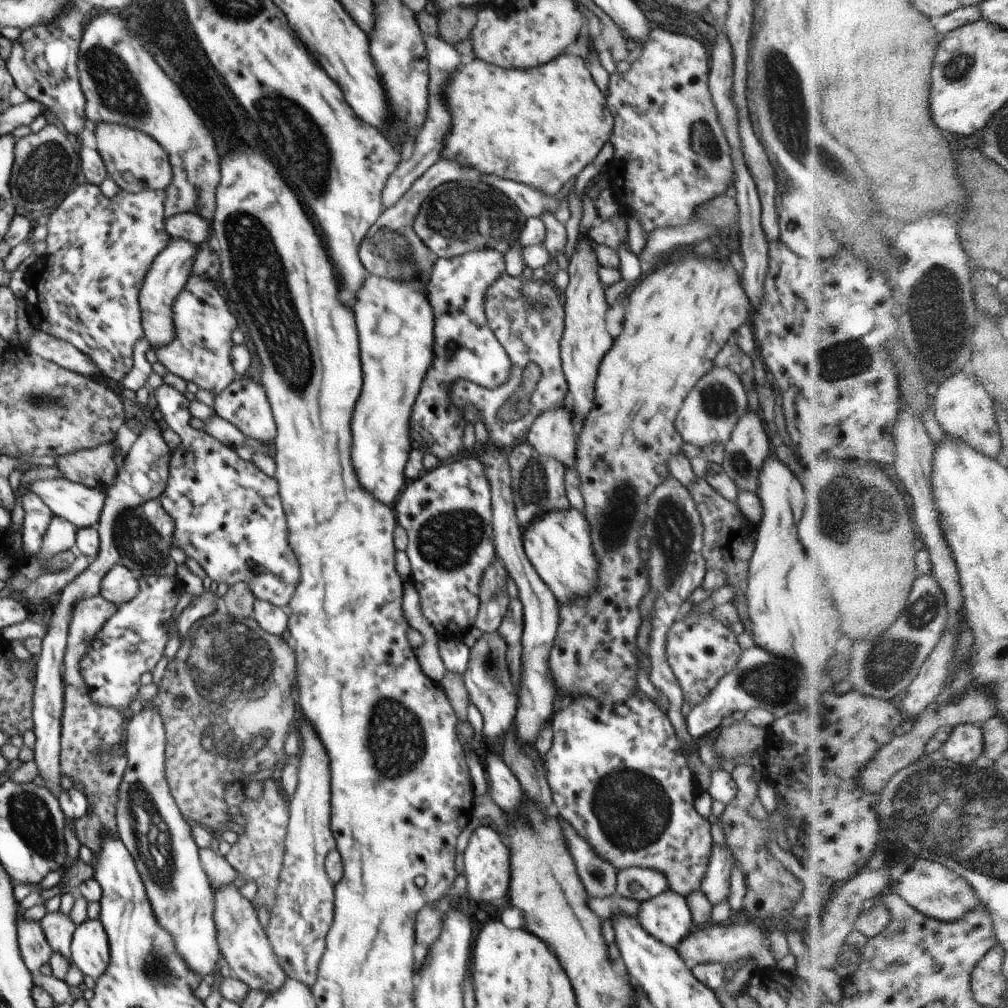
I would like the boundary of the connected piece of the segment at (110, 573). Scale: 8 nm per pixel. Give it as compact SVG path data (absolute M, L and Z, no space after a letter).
M116 564L104 574L100 582L100 596L118 606L138 596L138 579L123 565Z

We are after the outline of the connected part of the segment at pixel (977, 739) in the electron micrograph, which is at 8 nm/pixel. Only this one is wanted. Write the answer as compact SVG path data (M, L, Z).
M962 724L942 747L945 758L962 766L976 765L976 760L986 752L984 726Z

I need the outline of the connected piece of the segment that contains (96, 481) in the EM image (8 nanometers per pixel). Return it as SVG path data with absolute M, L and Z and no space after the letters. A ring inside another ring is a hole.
M114 443L98 446L96 449L80 450L74 454L60 455L56 468L64 479L82 484L88 488L106 490L114 484L120 463L117 462Z

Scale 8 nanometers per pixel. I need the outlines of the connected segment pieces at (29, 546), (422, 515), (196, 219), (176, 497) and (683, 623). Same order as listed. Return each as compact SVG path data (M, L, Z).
M32 492L18 494L20 504L24 510L24 519L22 522L22 552L26 556L32 557L40 551L42 538L48 530L48 526L53 521L53 513L50 508L44 504L36 494Z
M472 452L457 457L451 464L442 462L434 470L424 471L420 478L408 482L392 506L397 525L402 526L408 536L405 552L412 566L409 580L418 592L422 615L435 629L439 640L462 638L468 628L474 627L480 604L480 580L497 557L493 544L491 496L484 466L476 452Z
M182 213L165 218L165 228L171 238L182 238L192 244L204 244L213 236L210 220L193 213Z
M163 383L154 394L157 400L155 406L181 439L180 445L171 449L168 483L159 497L162 508L174 520L172 546L182 549L188 558L197 561L208 575L208 581L227 585L242 582L252 588L259 600L286 609L300 582L300 566L288 544L287 520L278 482L258 470L251 461L242 460L235 449L224 446L202 430L194 430L190 425L190 401L172 386Z
M690 612L689 615L677 619L670 626L666 638L668 664L680 684L683 701L692 706L702 702L712 692L712 688L716 688L720 678L736 667L742 652L736 634L722 622L712 618L708 612L700 616Z

